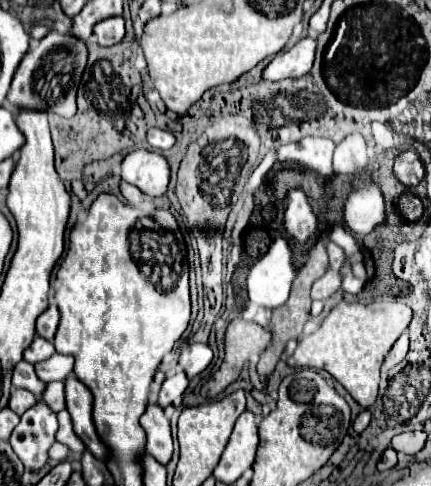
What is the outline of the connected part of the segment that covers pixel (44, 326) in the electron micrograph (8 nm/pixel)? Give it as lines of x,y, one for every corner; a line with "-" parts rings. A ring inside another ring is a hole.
49,305
47,311
41,313
39,319
37,319
37,333
39,333
41,337
45,337
47,341
53,341
55,331
57,331
57,325
59,325
57,305

